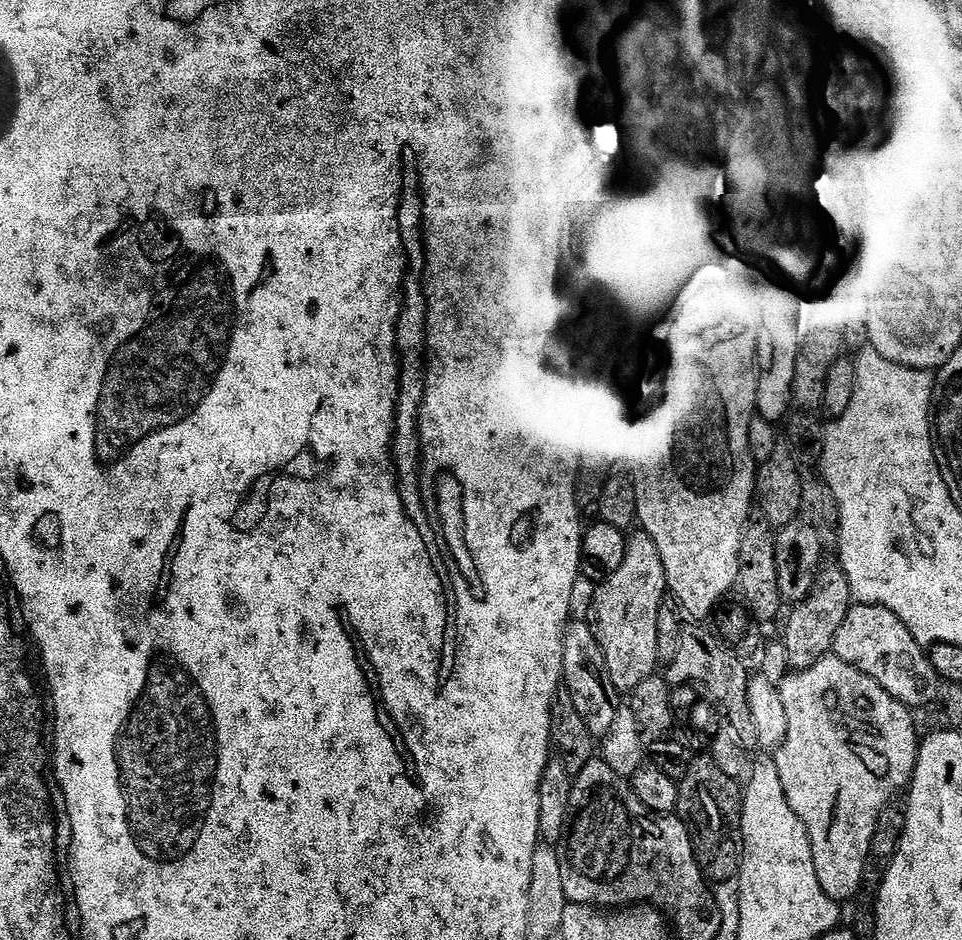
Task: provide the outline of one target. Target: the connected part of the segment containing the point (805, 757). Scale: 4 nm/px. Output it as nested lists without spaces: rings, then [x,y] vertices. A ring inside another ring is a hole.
[[[829,654],[816,663],[812,668],[796,670],[784,680],[784,684],[779,685],[782,706],[786,706],[786,722],[788,723],[788,737],[782,747],[775,753],[774,759],[778,766],[778,778],[782,778],[782,790],[786,790],[786,798],[798,814],[800,821],[808,827],[808,837],[812,843],[812,853],[814,854],[814,866],[818,870],[818,882],[822,890],[831,900],[845,902],[851,896],[856,896],[860,892],[860,887],[864,884],[864,867],[874,852],[874,845],[880,826],[880,817],[884,815],[886,809],[893,803],[896,795],[903,793],[912,783],[912,776],[916,773],[916,754],[918,751],[918,736],[916,740],[916,724],[912,721],[913,713],[909,707],[901,701],[896,700],[889,694],[874,678],[862,674],[852,664],[838,659],[835,654]]]

